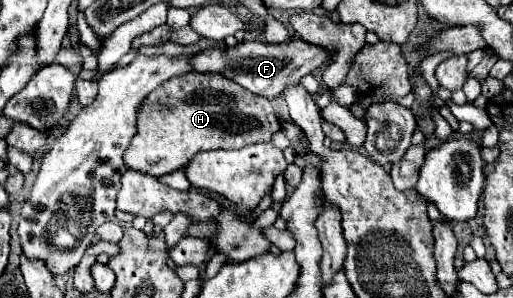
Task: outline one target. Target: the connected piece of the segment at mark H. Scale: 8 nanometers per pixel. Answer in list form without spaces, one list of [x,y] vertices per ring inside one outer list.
[[[187,73],[169,79],[151,91],[137,111],[137,133],[123,153],[127,169],[161,177],[183,169],[199,151],[243,149],[251,143],[267,143],[279,131],[271,103],[225,75]]]

